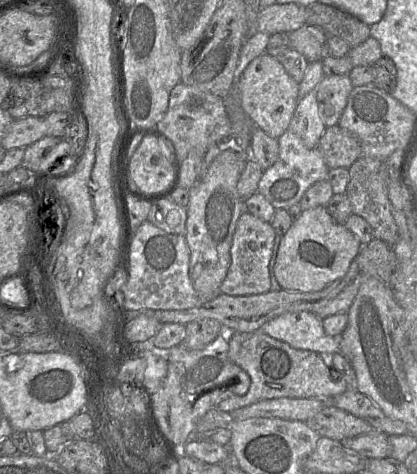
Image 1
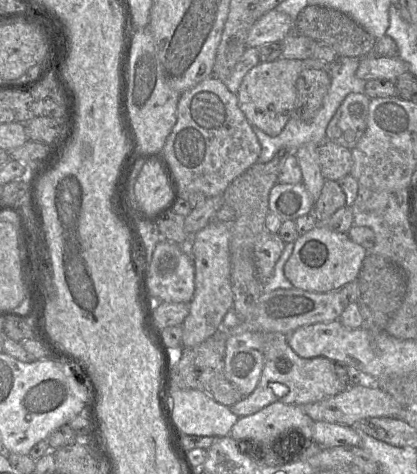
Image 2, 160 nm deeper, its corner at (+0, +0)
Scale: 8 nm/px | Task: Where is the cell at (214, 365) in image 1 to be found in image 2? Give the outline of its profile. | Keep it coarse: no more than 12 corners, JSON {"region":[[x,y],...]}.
{"region":[[262,332],[227,333],[226,378],[244,397],[263,371]]}

